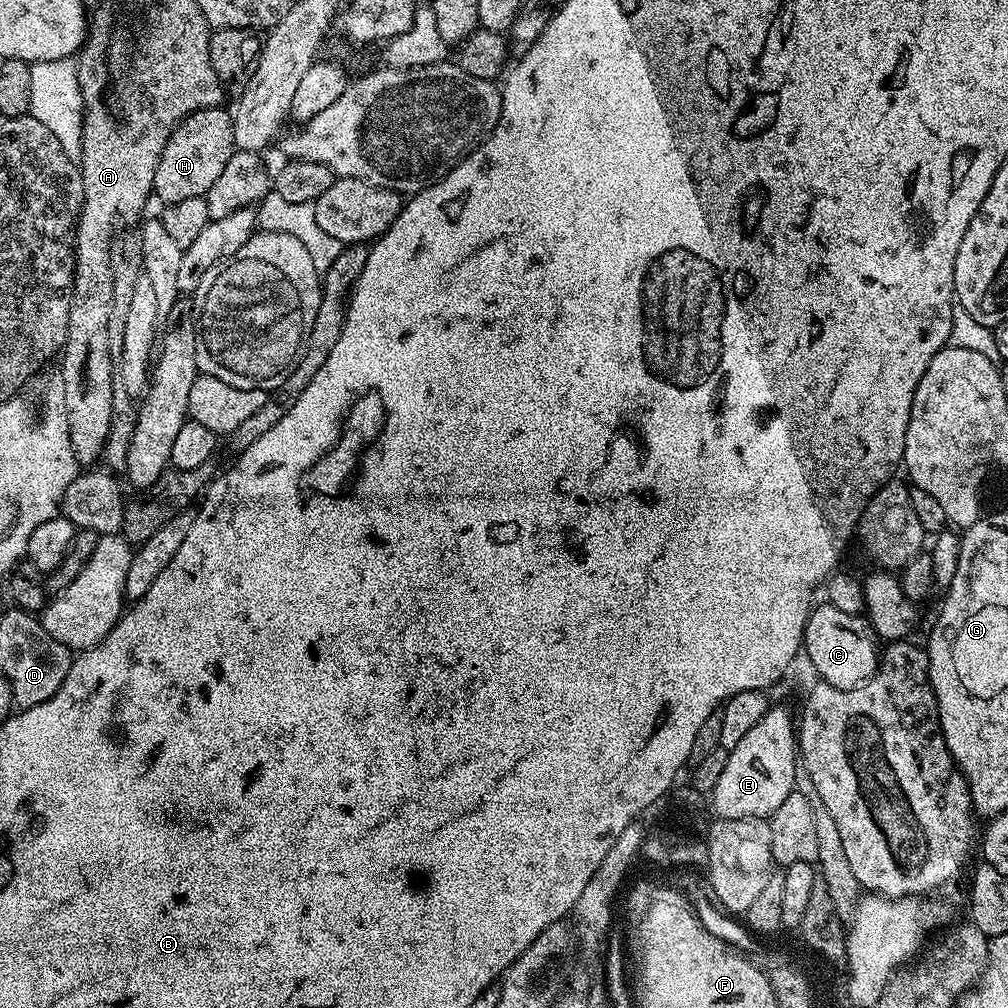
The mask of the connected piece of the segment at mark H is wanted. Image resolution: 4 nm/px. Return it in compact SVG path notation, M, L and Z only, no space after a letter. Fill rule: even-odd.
M223 107L200 108L177 124L162 150L158 170L154 174L152 191L161 205L182 202L185 198L205 196L222 174L234 151L232 118Z

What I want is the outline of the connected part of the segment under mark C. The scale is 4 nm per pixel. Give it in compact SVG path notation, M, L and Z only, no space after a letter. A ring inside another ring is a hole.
M820 602L808 615L802 652L805 657L808 655L813 670L823 683L839 688L856 688L876 673L878 637L873 625L863 615L846 614L835 606Z

